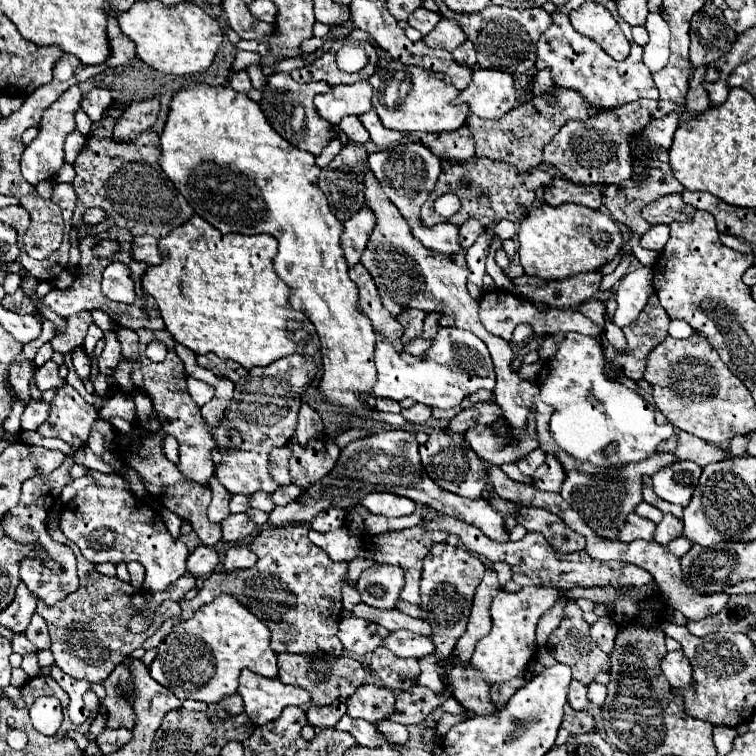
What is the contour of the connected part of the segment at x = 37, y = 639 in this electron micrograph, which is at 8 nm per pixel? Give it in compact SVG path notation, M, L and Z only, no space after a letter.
M33 614L33 618L31 618L31 622L29 622L29 628L27 628L25 636L27 636L39 650L49 648L47 624L45 624L45 620L43 620L39 614Z

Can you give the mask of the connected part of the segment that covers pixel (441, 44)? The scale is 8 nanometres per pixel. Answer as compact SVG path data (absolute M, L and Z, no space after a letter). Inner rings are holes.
M441 18L439 24L423 40L431 48L445 48L447 52L453 52L457 46L461 46L467 40L467 36L463 34L461 26L455 20Z

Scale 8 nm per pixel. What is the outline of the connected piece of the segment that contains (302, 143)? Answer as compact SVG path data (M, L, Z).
M271 74L267 88L263 90L263 100L261 100L261 108L265 112L265 102L267 102L267 120L269 124L291 144L295 144L297 148L311 152L313 156L319 156L321 150L331 142L331 126L329 122L325 122L313 104L313 98L319 92L329 90L331 86L327 82L309 82L309 84L297 84L289 74Z

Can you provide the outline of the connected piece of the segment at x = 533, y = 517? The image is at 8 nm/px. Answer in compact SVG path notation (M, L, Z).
M521 508L517 522L525 526L527 532L539 532L547 538L549 546L559 552L579 552L585 548L585 538L571 530L557 514L543 508Z

